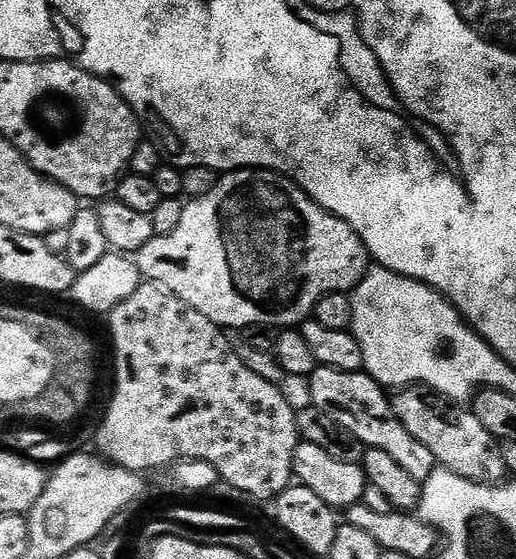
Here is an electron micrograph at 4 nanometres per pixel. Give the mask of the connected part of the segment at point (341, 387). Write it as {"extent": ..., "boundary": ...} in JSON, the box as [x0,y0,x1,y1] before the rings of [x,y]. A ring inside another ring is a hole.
{"extent":[308,366,436,482],"boundary":[[[319,366],[308,379],[310,385],[309,401],[316,408],[328,412],[352,436],[356,436],[367,448],[380,448],[380,452],[388,452],[411,474],[417,482],[425,482],[428,476],[436,469],[432,452],[400,424],[394,411],[391,395],[380,385],[375,378],[365,372],[340,372],[336,368]],[[387,394],[387,395],[386,395]]]}

